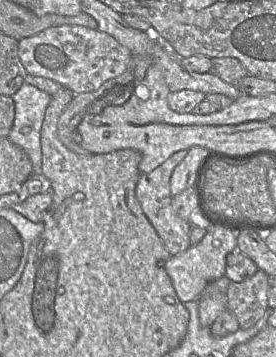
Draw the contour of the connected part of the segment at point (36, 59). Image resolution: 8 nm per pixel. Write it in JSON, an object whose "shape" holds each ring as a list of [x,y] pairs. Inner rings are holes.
{"shape":[[[77,25],[51,27],[31,37],[23,38],[19,40],[18,54],[28,74],[52,79],[74,94],[98,90],[104,82],[124,73],[133,57],[128,48],[108,33]]]}

